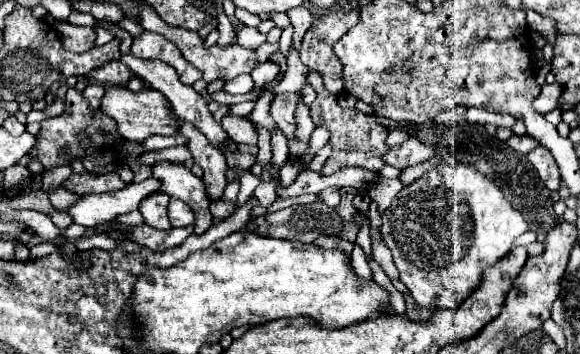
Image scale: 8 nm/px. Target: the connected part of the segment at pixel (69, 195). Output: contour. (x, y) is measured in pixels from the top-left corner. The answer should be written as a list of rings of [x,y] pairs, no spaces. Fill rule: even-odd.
[[[63,187],[54,189],[49,194],[49,200],[53,207],[59,211],[66,211],[69,206],[79,201],[81,197]]]

